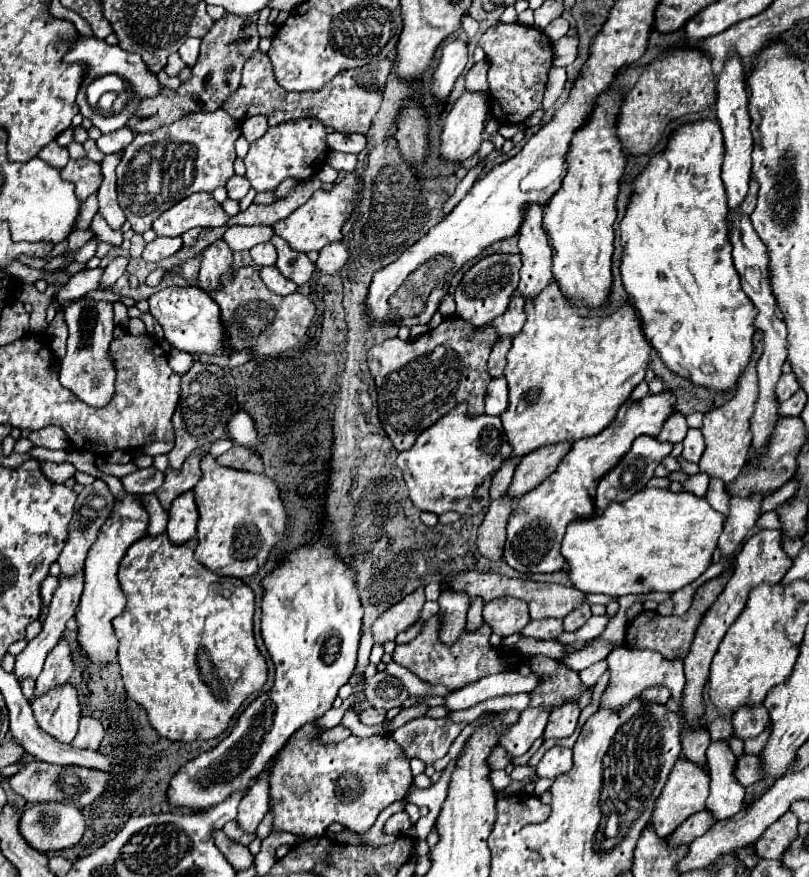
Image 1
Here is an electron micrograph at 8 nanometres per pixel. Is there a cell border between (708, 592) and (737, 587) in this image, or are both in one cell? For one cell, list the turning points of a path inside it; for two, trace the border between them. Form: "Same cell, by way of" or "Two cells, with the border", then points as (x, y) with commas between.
Two cells, with the border (683, 660), (690, 651), (703, 615), (707, 614), (710, 606), (722, 593), (722, 590), (728, 583), (729, 575)

